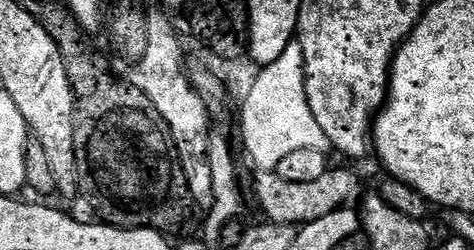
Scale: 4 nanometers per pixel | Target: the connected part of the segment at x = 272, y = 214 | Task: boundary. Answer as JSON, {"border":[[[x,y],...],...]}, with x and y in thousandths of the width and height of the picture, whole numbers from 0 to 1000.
{"border":[[[696,672],[673,720],[656,720],[656,736],[614,736],[614,720],[597,720],[582,688],[551,688],[542,712],[542,808],[561,856],[570,892],[589,904],[633,908],[646,888],[662,888],[696,856],[700,840],[722,836],[734,792],[753,776],[753,712],[736,680]]]}

